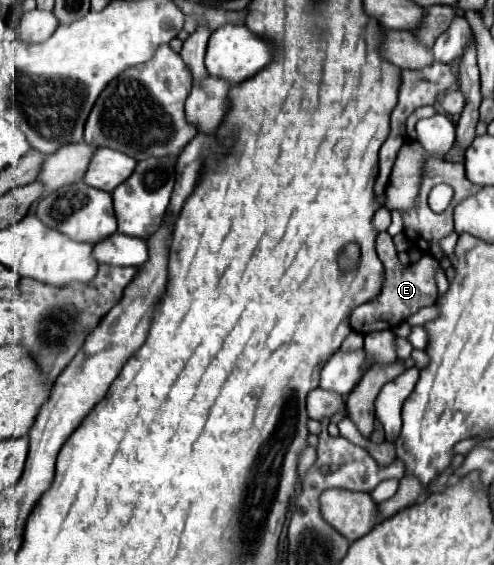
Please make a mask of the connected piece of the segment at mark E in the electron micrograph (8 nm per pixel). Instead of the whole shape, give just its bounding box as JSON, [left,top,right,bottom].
[351,232,439,334]

